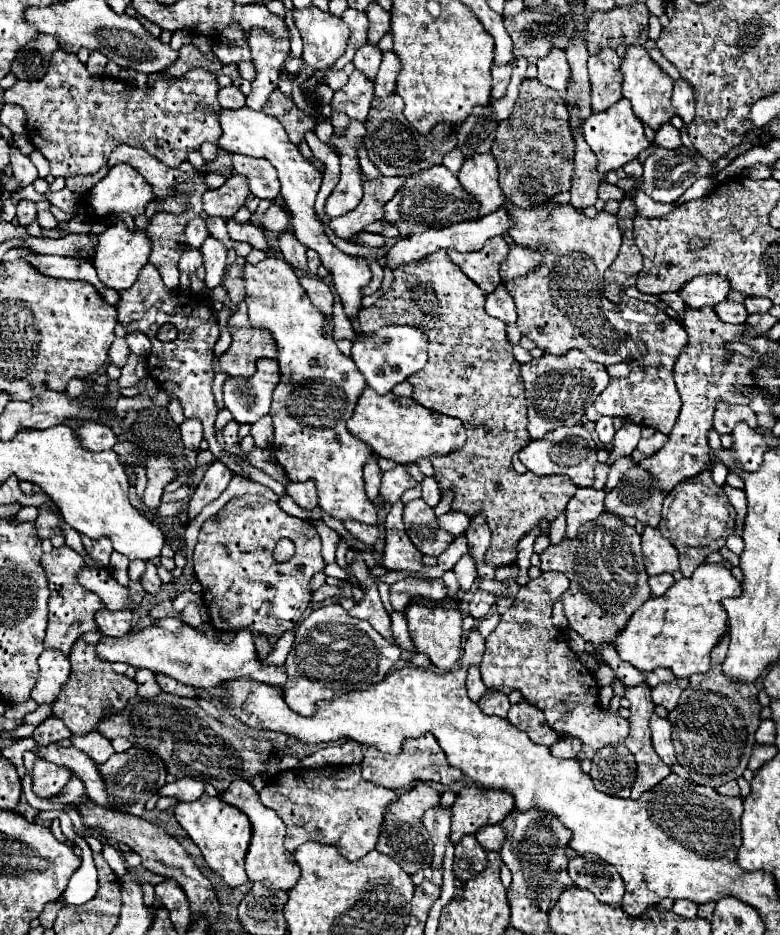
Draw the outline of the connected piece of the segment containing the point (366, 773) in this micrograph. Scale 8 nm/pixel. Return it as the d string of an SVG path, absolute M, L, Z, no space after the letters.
M422 734L418 738L408 738L404 742L402 754L398 754L398 756L384 754L376 748L366 748L364 760L362 760L362 778L376 784L376 786L384 786L384 788L390 788L390 790L406 788L414 780L452 784L452 782L460 780L460 776L462 776L462 772L448 764L442 748L438 746L438 742L432 734Z

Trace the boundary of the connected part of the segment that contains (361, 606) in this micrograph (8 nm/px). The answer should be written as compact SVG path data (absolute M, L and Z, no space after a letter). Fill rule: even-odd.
M372 576L358 578L358 586L364 590L364 596L348 612L354 618L368 620L382 636L386 636L390 640L390 620L388 620L388 612L382 606L382 600L380 600L380 594L378 594L378 588L376 588L374 578Z

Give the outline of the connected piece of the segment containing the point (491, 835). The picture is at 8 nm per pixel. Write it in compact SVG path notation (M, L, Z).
M500 826L480 828L480 832L474 832L474 836L476 836L476 840L480 842L480 846L484 850L498 852L502 848L502 842L504 842L504 830Z

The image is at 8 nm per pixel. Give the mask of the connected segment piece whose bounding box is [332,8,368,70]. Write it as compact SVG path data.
M348 8L342 18L344 18L344 22L346 22L348 28L350 28L350 40L348 40L346 52L344 52L344 54L338 58L338 62L332 66L334 70L342 70L342 68L354 58L356 50L366 44L366 30L368 30L368 18L366 18L366 14Z

